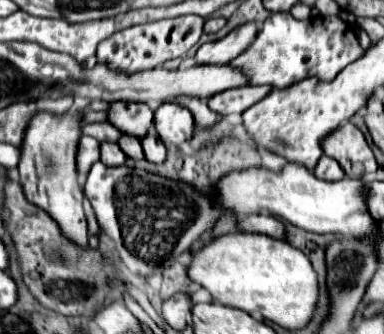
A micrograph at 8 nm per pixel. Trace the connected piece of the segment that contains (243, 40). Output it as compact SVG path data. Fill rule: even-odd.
M247 22L231 30L225 38L203 44L195 54L195 62L197 64L229 64L243 50L247 50L247 46L251 46L259 28L261 28L259 22Z

